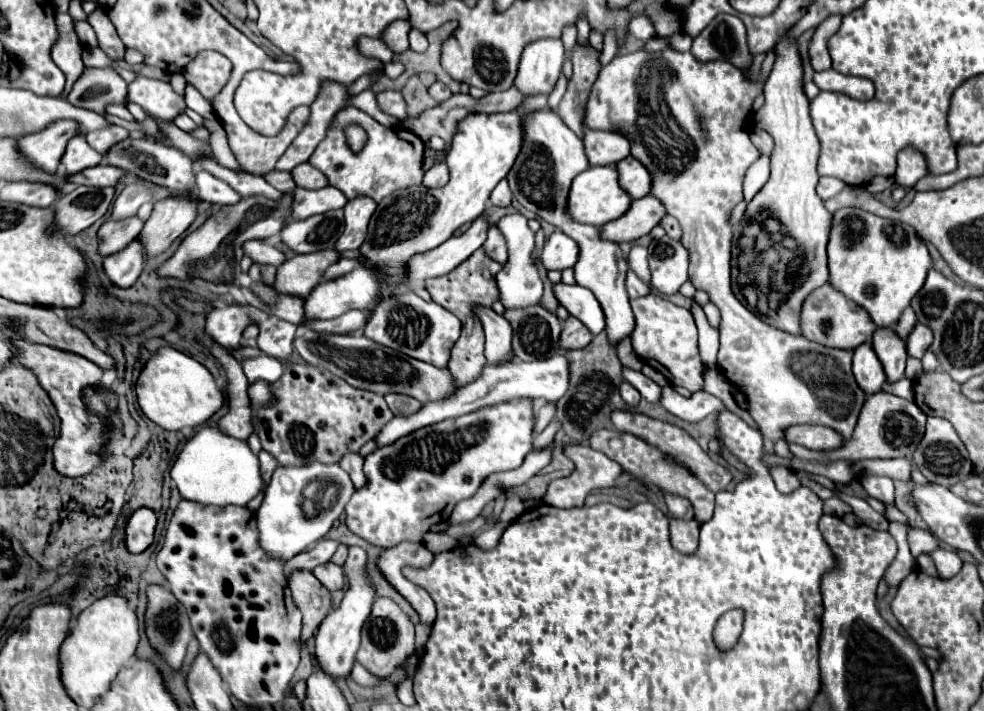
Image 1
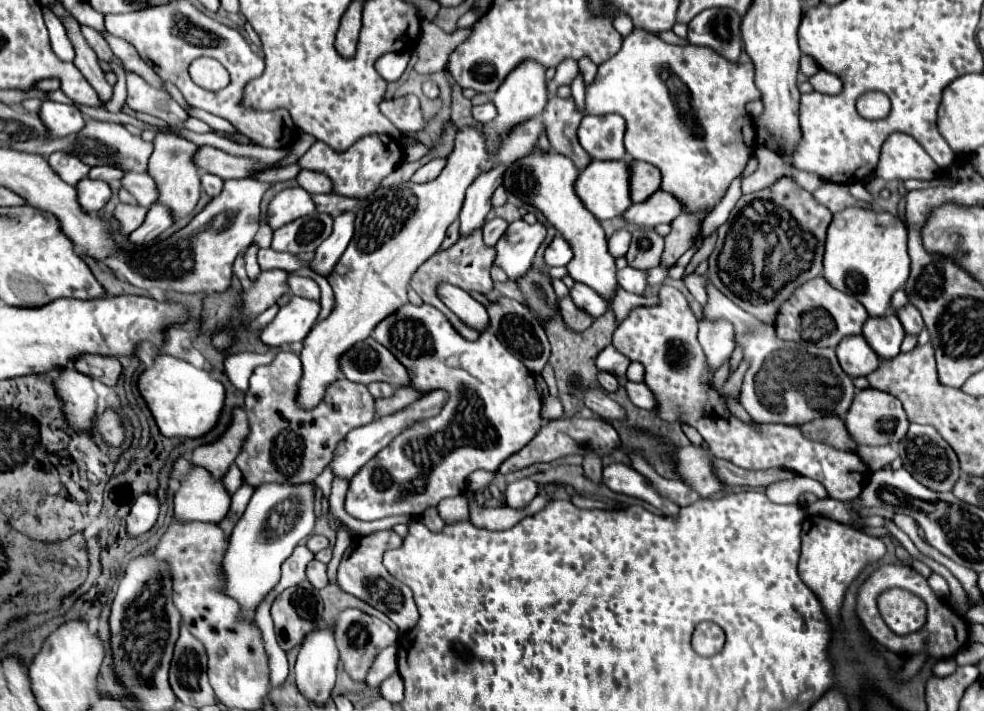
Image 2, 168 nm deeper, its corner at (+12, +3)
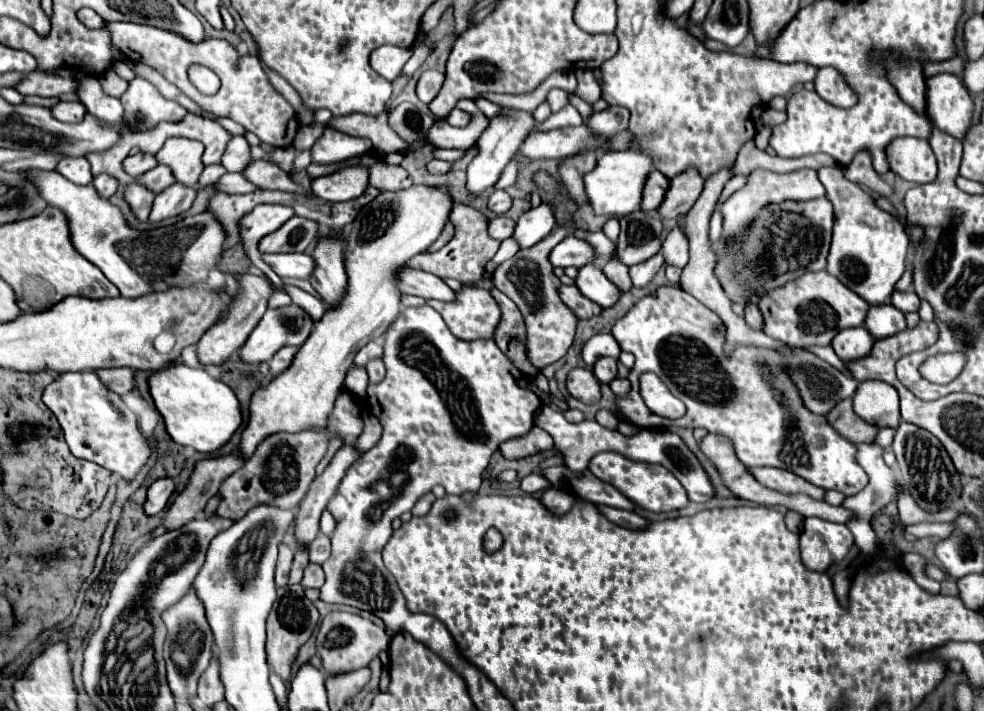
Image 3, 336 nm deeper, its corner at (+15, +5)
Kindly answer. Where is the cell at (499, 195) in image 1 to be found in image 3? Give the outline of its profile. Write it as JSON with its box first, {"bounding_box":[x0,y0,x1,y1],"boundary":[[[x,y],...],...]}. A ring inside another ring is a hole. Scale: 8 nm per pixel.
{"bounding_box":[489,190,511,216],"boundary":[[[495,190],[489,196],[489,210],[495,212],[497,216],[509,212],[509,208],[511,208],[511,196],[505,190]]]}

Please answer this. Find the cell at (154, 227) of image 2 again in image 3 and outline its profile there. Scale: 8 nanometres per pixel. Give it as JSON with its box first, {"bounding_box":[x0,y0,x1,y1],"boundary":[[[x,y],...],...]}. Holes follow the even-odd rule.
{"bounding_box":[149,182,197,222],"boundary":[[[175,182],[173,186],[165,188],[165,192],[157,194],[157,198],[153,202],[153,212],[151,212],[149,220],[151,222],[161,222],[165,218],[179,216],[179,214],[187,212],[191,208],[195,196],[197,196],[195,188]]]}

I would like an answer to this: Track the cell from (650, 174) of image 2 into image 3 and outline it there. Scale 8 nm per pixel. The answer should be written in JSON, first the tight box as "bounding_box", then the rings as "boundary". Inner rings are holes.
{"bounding_box":[641,170,669,210],"boundary":[[[653,170],[649,174],[649,180],[645,182],[645,196],[643,196],[641,208],[657,210],[665,198],[667,190],[669,190],[669,178],[665,174],[661,174],[659,170]]]}

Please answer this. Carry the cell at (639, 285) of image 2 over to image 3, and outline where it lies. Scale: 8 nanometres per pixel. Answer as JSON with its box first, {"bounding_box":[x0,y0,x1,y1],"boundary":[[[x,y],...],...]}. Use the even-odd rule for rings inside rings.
{"bounding_box":[629,252,665,288],"boundary":[[[659,252],[659,254],[655,254],[653,258],[649,258],[647,262],[641,262],[641,264],[631,266],[631,268],[629,268],[629,274],[631,274],[633,286],[639,286],[639,288],[647,286],[647,284],[653,280],[653,276],[657,274],[657,270],[663,266],[663,262],[665,262],[665,258],[663,258],[663,254]]]}

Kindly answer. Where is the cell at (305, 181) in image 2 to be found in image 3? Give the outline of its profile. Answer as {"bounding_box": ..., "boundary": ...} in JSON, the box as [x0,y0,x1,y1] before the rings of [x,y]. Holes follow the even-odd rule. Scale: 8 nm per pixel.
{"bounding_box":[311,166,369,202],"boundary":[[[363,166],[343,168],[335,174],[315,178],[311,192],[327,202],[345,202],[359,198],[369,186],[369,170]]]}

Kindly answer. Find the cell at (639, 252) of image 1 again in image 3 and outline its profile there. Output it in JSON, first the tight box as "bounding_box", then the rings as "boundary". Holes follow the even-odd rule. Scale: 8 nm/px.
{"bounding_box":[603,216,619,242],"boundary":[[[613,216],[613,218],[609,218],[607,222],[605,222],[605,226],[603,226],[603,232],[605,232],[605,236],[611,240],[611,242],[617,242],[617,236],[619,236],[619,220]]]}

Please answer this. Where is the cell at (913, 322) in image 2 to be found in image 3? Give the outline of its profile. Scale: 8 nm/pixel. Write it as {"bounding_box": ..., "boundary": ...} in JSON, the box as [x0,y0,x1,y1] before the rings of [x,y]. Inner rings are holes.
{"bounding_box":[891,290,919,314],"boundary":[[[895,290],[895,292],[891,294],[891,302],[897,304],[897,308],[899,308],[903,314],[907,314],[907,312],[917,312],[917,310],[919,310],[919,296],[917,296],[913,290],[909,290],[909,292],[899,292],[899,290]]]}

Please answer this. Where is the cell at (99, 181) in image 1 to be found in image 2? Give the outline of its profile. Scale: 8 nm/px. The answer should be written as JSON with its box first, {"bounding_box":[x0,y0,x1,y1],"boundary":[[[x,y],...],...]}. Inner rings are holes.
{"bounding_box":[88,166,124,182],"boundary":[[[94,166],[88,172],[88,178],[92,180],[104,180],[104,182],[112,182],[112,180],[120,180],[124,176],[122,170],[118,170],[116,166]]]}

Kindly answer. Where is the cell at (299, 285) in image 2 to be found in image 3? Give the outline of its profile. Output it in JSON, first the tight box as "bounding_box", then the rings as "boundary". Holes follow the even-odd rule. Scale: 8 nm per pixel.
{"bounding_box":[285,286,325,322],"boundary":[[[285,286],[285,292],[291,296],[291,300],[293,300],[299,308],[303,308],[303,310],[311,316],[313,322],[321,320],[323,312],[325,312],[325,306],[321,304],[321,300],[319,300],[317,296],[311,296],[311,294],[303,292],[301,288],[295,288],[295,286]]]}

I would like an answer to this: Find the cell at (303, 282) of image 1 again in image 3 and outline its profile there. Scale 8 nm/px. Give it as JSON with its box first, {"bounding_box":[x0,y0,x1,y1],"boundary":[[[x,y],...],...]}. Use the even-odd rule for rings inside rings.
{"bounding_box":[197,274,273,366],"boundary":[[[243,274],[239,286],[241,286],[241,292],[233,296],[233,302],[227,308],[223,320],[219,324],[215,324],[211,330],[207,330],[201,336],[201,340],[197,342],[197,358],[203,366],[223,364],[237,348],[241,348],[245,344],[247,336],[251,334],[251,330],[257,326],[257,322],[261,320],[261,316],[267,310],[267,300],[273,294],[273,290],[269,288],[269,282],[265,278],[253,276],[253,274]]]}

